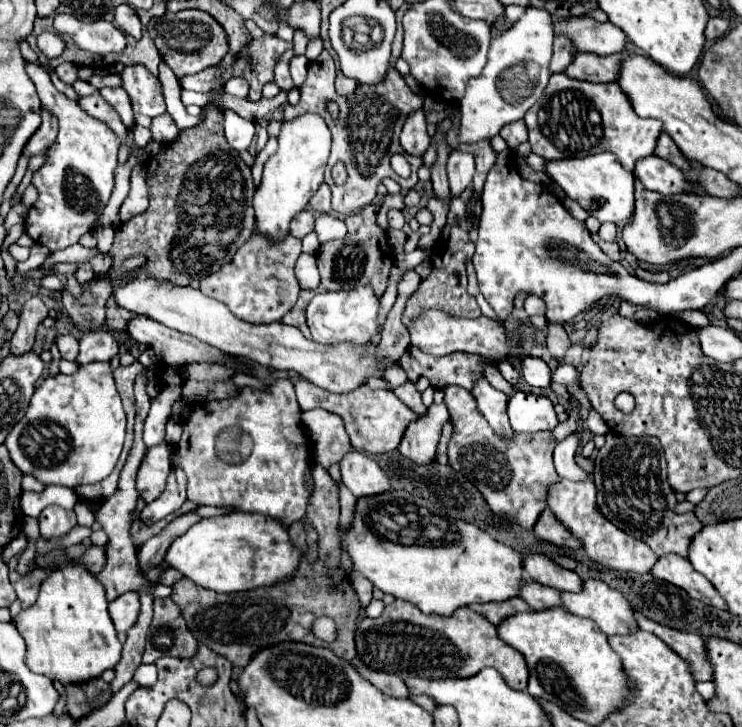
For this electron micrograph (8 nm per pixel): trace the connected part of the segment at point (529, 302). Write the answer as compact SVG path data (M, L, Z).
M527 296L525 300L525 312L529 316L535 316L535 314L545 314L545 304L539 296Z

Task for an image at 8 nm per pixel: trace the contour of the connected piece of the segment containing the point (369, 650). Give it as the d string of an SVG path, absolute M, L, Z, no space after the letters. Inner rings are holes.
M395 600L393 604L385 606L383 614L379 618L363 618L357 624L355 630L355 644L357 644L357 656L361 662L373 670L395 674L401 680L421 676L421 678L467 678L477 674L481 668L493 666L499 674L503 674L503 680L513 690L525 690L527 688L527 664L523 656L499 640L497 630L491 622L487 622L481 614L471 612L467 608L455 610L453 616L439 616L439 614L423 614L417 606L413 606L407 600Z

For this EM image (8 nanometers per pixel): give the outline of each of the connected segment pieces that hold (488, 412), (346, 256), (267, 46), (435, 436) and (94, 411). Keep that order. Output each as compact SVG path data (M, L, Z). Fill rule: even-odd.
M485 376L475 378L475 384L471 388L471 394L477 400L477 406L481 410L481 414L487 418L487 422L491 424L491 428L495 430L495 434L499 434L501 438L513 438L515 432L509 426L509 418L505 412L507 406L507 396L499 390L495 390Z
M365 206L363 210L355 212L353 216L345 218L347 224L347 236L341 240L329 240L325 242L319 250L317 250L317 266L321 272L321 284L317 290L301 290L297 304L293 306L291 312L287 312L287 316L283 316L283 324L291 324L291 326L299 326L301 332L311 338L307 322L305 322L305 308L309 304L309 300L319 294L319 292L333 292L333 290L351 290L355 286L361 286L363 282L371 282L375 286L375 294L383 294L387 288L387 266L385 266L385 254L383 254L383 246L381 246L381 238L387 238L387 234L377 226L375 216L377 216L377 206Z
M253 20L247 22L247 28L253 34L253 40L239 52L237 64L233 70L225 70L225 80L231 76L241 76L249 82L249 100L261 98L261 88L267 82L275 80L275 64L281 54L291 48L291 42L283 42L277 36L265 34L261 28L255 26Z
M431 404L423 416L417 416L417 420L409 422L399 444L399 452L419 464L433 462L437 442L441 438L441 428L447 420L449 420L447 406Z
M91 362L75 374L49 376L35 390L25 416L9 432L5 446L13 464L43 484L75 488L111 474L125 440L125 412L109 362Z

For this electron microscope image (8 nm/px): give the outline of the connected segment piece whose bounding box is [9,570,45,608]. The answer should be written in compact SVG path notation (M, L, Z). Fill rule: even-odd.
M11 570L9 578L11 578L11 584L17 590L17 598L21 600L21 606L27 608L29 604L33 604L35 594L37 594L37 588L39 588L41 580L45 578L45 572L43 570L33 570L31 574L21 576L17 570Z

